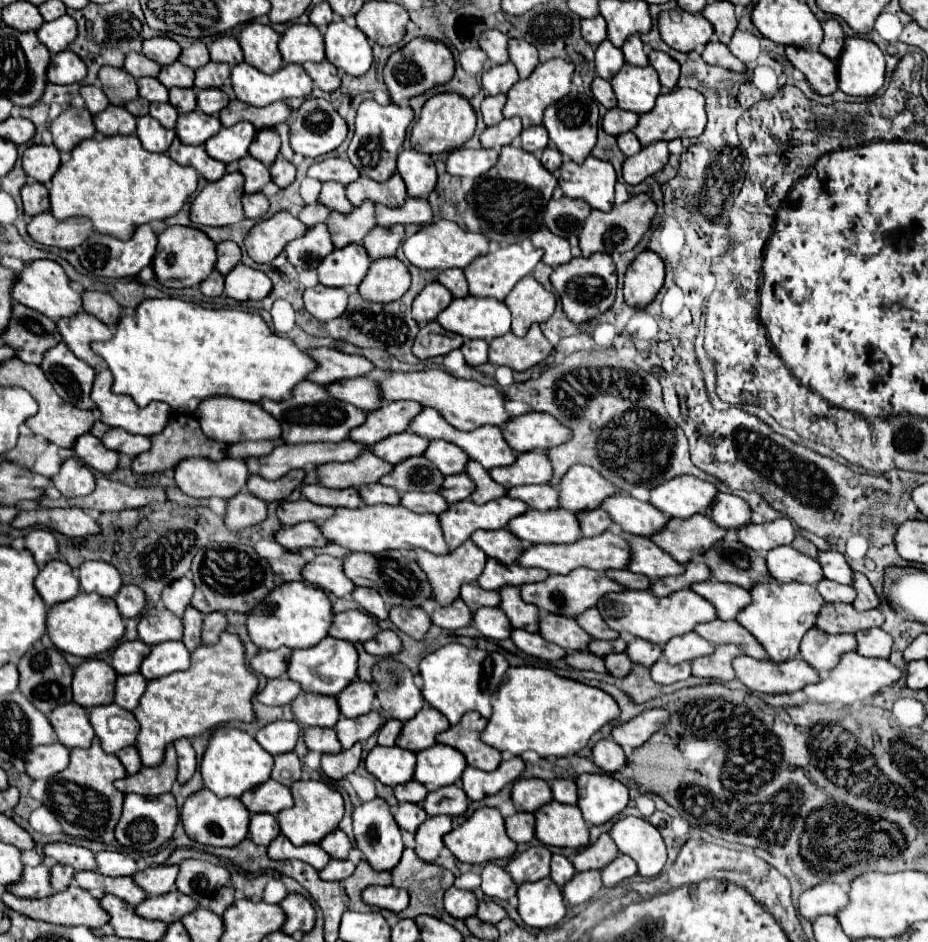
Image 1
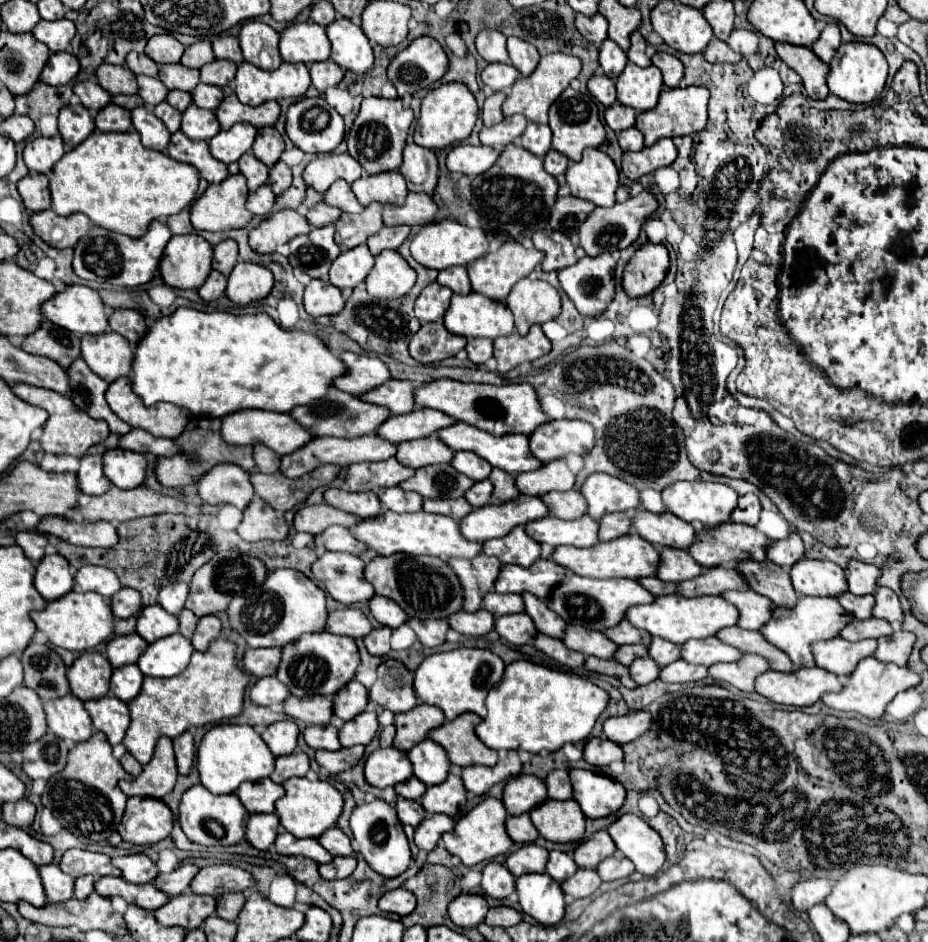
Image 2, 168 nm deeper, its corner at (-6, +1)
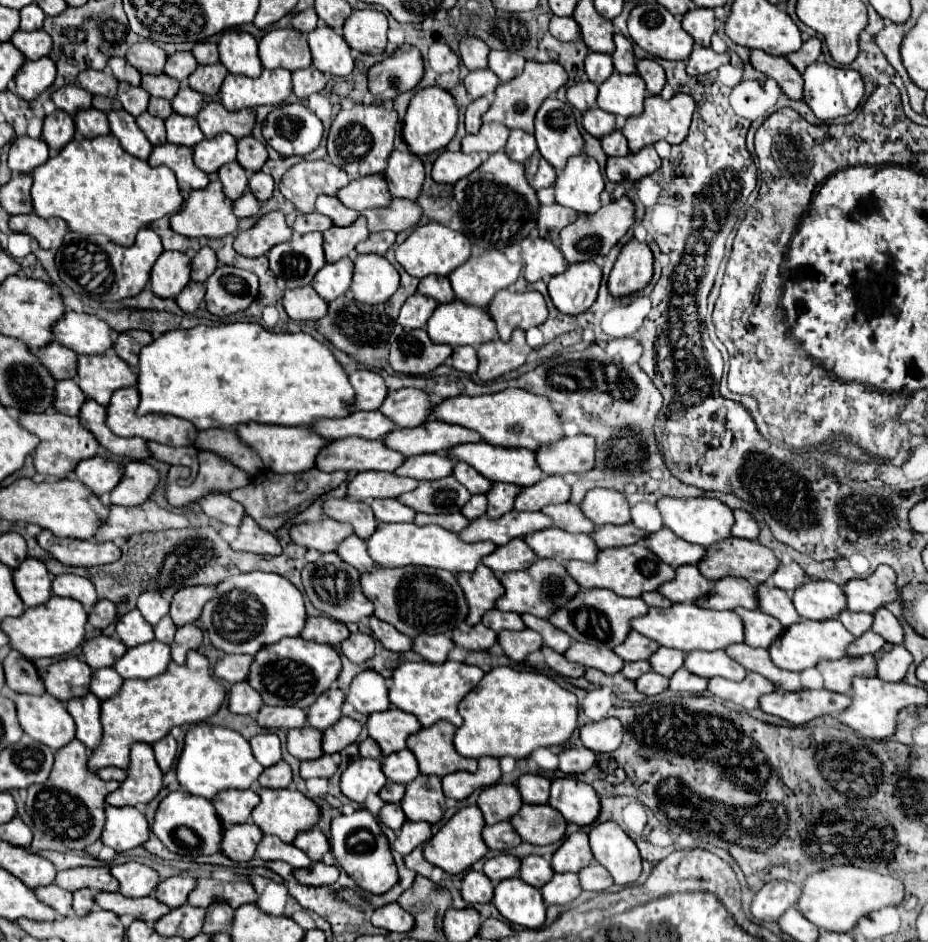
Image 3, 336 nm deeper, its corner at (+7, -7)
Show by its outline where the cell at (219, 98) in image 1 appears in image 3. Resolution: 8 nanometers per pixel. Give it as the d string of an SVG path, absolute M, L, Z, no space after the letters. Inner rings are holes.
M181 85L179 93L173 97L171 105L173 105L175 113L195 117L201 111L201 107L203 107L203 95L193 91L189 85Z

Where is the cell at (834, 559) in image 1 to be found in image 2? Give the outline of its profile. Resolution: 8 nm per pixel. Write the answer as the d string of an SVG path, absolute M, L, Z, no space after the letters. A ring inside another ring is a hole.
M850 559L848 569L846 569L846 581L848 581L850 593L854 595L874 593L878 575L880 575L880 569L876 565L868 565L868 563Z

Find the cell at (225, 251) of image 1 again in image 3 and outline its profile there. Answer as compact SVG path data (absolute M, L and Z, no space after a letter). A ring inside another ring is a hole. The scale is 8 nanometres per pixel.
M201 247L191 259L191 279L205 283L205 279L217 269L217 255L211 247Z

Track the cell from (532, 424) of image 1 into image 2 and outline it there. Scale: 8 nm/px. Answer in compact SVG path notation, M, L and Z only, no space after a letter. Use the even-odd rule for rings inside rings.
M560 419L538 427L530 435L530 451L542 463L560 459L566 453L586 455L594 447L594 429L586 421Z

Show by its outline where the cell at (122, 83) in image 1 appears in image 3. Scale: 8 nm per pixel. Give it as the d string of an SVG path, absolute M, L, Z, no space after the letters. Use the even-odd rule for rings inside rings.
M87 69L87 71L81 71L77 81L85 91L89 91L93 95L105 95L105 97L117 95L117 79L113 79L113 75L109 71Z

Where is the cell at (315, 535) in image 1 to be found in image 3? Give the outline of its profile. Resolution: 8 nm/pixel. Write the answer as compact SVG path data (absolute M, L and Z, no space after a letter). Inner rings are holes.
M357 535L347 537L347 539L339 545L337 553L341 555L341 559L343 559L345 563L353 565L353 567L355 567L355 569L359 569L361 573L371 571L371 569L373 569L373 565L375 565L375 563L373 563L373 559L371 559L371 557L369 557L369 553L367 553L365 541L363 541L363 539L359 539Z

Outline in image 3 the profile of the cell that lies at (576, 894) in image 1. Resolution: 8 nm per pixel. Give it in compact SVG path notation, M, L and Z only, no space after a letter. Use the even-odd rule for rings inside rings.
M555 873L553 879L541 887L541 895L547 905L571 903L579 897L579 893L581 885L575 873Z

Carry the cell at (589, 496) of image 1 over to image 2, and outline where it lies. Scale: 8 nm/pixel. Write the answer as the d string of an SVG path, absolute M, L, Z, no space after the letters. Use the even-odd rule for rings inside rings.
M606 473L590 475L582 485L582 495L588 503L586 513L596 521L612 511L634 511L640 507L638 489Z

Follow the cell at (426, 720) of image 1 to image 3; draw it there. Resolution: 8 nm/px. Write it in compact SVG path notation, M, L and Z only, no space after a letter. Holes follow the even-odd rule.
M389 709L385 713L373 713L367 719L369 737L373 737L383 755L391 755L393 751L401 751L405 747L405 739L421 729L421 723L415 715L403 713L399 709Z

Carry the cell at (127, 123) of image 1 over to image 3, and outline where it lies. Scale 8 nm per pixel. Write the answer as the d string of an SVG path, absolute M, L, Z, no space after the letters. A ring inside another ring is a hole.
M85 109L79 111L75 115L75 129L83 135L83 137L99 137L99 135L107 135L109 131L109 123L107 123L107 115L99 109Z

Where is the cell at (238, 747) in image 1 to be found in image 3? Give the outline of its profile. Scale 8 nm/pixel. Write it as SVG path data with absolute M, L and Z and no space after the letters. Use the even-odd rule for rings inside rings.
M209 723L193 725L187 731L185 747L177 761L177 779L185 791L213 799L223 789L249 789L261 773L263 767L253 759L249 741L237 731Z

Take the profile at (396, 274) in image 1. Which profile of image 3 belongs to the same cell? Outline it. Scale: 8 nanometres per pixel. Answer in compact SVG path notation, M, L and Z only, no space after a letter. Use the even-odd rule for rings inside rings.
M377 253L357 255L353 261L353 297L367 305L385 303L399 287L397 269Z

